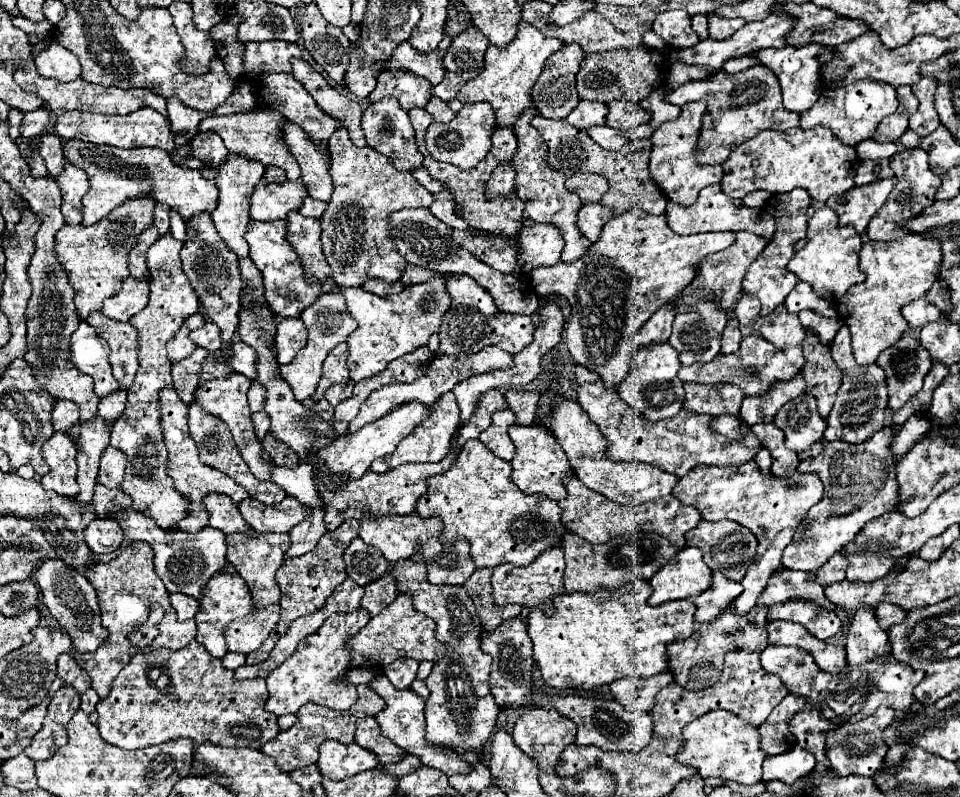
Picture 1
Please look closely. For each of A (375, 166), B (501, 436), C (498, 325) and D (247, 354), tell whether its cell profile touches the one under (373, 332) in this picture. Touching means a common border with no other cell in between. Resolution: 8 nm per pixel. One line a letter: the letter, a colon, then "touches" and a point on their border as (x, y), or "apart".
A: touches (348, 286)
B: apart
C: touches (450, 304)
D: apart

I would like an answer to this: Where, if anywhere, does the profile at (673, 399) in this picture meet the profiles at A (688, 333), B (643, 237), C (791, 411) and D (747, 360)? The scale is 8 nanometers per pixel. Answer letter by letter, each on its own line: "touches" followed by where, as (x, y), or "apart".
A: touches (676, 352)
B: touches (627, 369)
C: apart
D: touches (677, 377)

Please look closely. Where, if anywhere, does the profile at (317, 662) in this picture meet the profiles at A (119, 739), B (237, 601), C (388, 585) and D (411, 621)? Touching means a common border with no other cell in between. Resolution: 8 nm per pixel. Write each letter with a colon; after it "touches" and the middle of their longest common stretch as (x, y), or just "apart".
A: touches (267, 700)
B: apart
C: touches (365, 612)
D: touches (350, 638)

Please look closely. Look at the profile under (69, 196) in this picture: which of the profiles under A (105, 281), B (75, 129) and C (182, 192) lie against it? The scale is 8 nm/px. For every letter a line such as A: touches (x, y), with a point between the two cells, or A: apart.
A: touches (72, 225)
B: apart
C: touches (88, 185)

